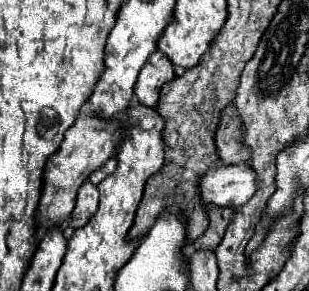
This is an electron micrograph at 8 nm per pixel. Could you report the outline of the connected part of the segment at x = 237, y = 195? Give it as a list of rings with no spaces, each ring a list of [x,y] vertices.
[[[250,164],[216,166],[202,176],[200,194],[206,204],[242,208],[258,190],[258,176]]]

